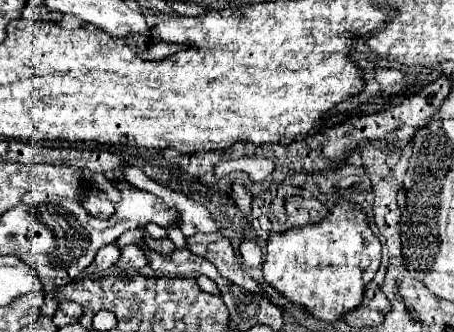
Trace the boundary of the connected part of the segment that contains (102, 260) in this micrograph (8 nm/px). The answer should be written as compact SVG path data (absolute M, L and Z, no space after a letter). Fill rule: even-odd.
M114 243L110 247L102 247L102 251L96 253L94 263L90 263L90 269L86 269L86 275L94 275L110 269L118 261L118 255L120 255L120 247L116 247Z

